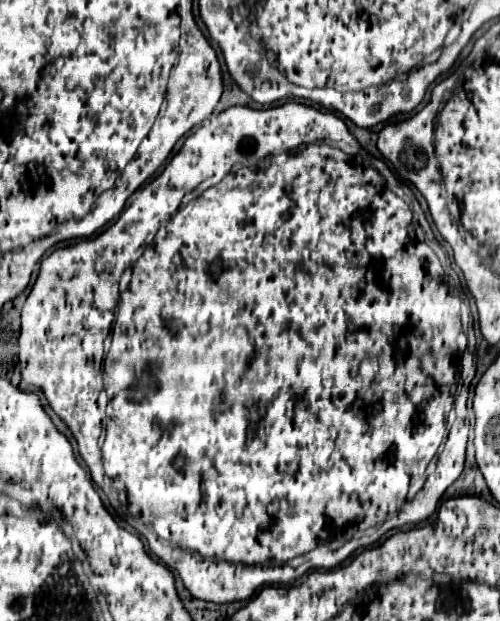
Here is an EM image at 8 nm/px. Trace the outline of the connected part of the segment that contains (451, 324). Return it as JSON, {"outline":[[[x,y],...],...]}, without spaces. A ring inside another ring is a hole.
{"outline":[[[288,101],[282,104],[282,106],[270,107],[266,110],[254,109],[246,105],[232,106],[232,108],[220,112],[220,114],[216,114],[216,116],[212,116],[210,120],[206,120],[206,124],[200,124],[198,128],[194,128],[192,134],[186,138],[184,146],[180,148],[180,152],[176,152],[174,158],[166,164],[164,171],[153,179],[152,182],[144,185],[147,187],[137,191],[138,200],[136,204],[124,209],[118,221],[111,225],[105,232],[98,234],[96,238],[88,238],[88,240],[76,242],[76,244],[72,244],[72,246],[58,248],[58,250],[54,250],[48,258],[44,258],[42,264],[40,264],[36,282],[34,282],[34,286],[32,286],[32,290],[30,290],[30,294],[28,294],[28,298],[26,298],[26,302],[24,302],[24,308],[22,308],[22,330],[20,330],[20,340],[18,340],[18,342],[20,342],[20,354],[18,354],[18,358],[20,358],[22,378],[24,378],[28,384],[32,384],[34,388],[42,388],[42,390],[44,390],[44,394],[46,394],[46,398],[48,398],[52,410],[54,410],[54,412],[66,422],[66,426],[72,430],[72,434],[74,434],[74,438],[76,438],[76,442],[78,442],[78,452],[80,452],[80,456],[84,458],[84,462],[86,462],[88,468],[92,468],[92,464],[90,464],[88,460],[94,458],[94,456],[100,456],[100,450],[102,450],[102,468],[104,468],[106,476],[110,478],[110,488],[114,486],[114,490],[120,492],[120,504],[122,504],[122,508],[126,510],[126,514],[130,514],[130,518],[136,518],[136,520],[144,522],[146,528],[148,528],[148,530],[146,530],[146,532],[148,532],[146,540],[148,545],[150,545],[150,555],[157,556],[153,558],[163,565],[168,566],[170,570],[174,570],[174,572],[182,578],[186,590],[188,590],[194,598],[208,600],[208,602],[216,602],[216,604],[246,600],[246,598],[250,598],[260,586],[266,586],[266,584],[286,584],[286,582],[290,582],[290,580],[300,578],[306,570],[312,570],[312,568],[324,568],[324,570],[336,568],[336,566],[342,564],[352,552],[356,552],[358,548],[366,548],[366,546],[374,544],[382,534],[386,534],[388,530],[392,530],[392,528],[396,528],[396,526],[398,526],[398,528],[400,528],[400,526],[414,526],[414,524],[412,524],[412,518],[404,518],[404,520],[400,518],[402,512],[406,512],[404,508],[406,508],[406,504],[408,504],[406,494],[408,494],[408,488],[410,488],[410,480],[412,480],[414,476],[422,476],[422,474],[424,474],[428,462],[430,462],[432,456],[436,454],[434,450],[436,450],[438,446],[442,446],[442,442],[446,440],[446,436],[448,436],[447,440],[444,442],[440,454],[438,454],[436,472],[434,472],[434,476],[428,476],[428,478],[426,478],[426,482],[424,482],[424,486],[422,486],[422,498],[416,498],[416,510],[422,506],[422,516],[416,516],[416,526],[418,526],[418,522],[430,518],[430,516],[436,512],[438,500],[442,498],[442,494],[446,492],[446,488],[448,488],[450,484],[454,484],[454,480],[458,480],[458,476],[460,476],[462,470],[464,470],[464,454],[466,454],[469,436],[466,414],[464,414],[464,412],[458,412],[456,426],[451,426],[449,434],[447,424],[452,424],[455,419],[454,402],[456,400],[457,384],[461,379],[462,354],[465,351],[469,351],[469,355],[473,357],[477,354],[477,341],[474,335],[474,328],[480,328],[478,306],[476,306],[474,296],[472,296],[472,301],[464,300],[464,293],[470,293],[470,290],[468,290],[464,272],[460,270],[460,266],[458,266],[456,260],[454,260],[454,250],[452,250],[452,247],[447,248],[444,245],[433,247],[435,242],[438,243],[438,240],[431,229],[424,211],[411,190],[402,182],[395,187],[386,186],[386,180],[372,168],[370,162],[364,162],[364,160],[362,160],[362,156],[358,154],[358,150],[362,150],[362,148],[360,148],[360,144],[352,138],[352,134],[348,132],[344,120],[340,120],[340,118],[334,116],[334,114],[322,114],[322,112],[314,110],[312,106],[306,106],[306,104],[296,101]],[[244,140],[250,142],[250,146],[252,146],[252,142],[254,142],[256,148],[254,148],[254,150],[246,150],[246,146],[240,144],[240,142],[244,142]],[[218,174],[226,174],[226,176],[218,182],[218,180],[214,178],[214,176],[218,176]],[[212,178],[214,178],[214,182],[216,182],[212,188],[204,190],[204,194],[202,194],[198,200],[190,200],[186,206],[181,206],[185,194],[194,190],[198,184],[202,184],[202,182],[206,182],[206,180],[212,180]],[[134,232],[136,232],[136,240],[138,240],[138,242],[136,242],[136,248],[144,246],[144,244],[148,244],[148,246],[144,246],[144,254],[140,254],[140,258],[136,258],[136,260],[132,262],[132,280],[130,280],[130,286],[128,286],[126,292],[120,294],[120,276],[122,276],[122,272],[124,272],[124,266],[120,266],[120,270],[118,270],[118,266],[112,266],[112,270],[108,268],[108,256],[110,256],[110,254],[108,254],[108,252],[110,252],[108,248],[114,248],[114,242],[120,244],[120,242],[130,242],[130,240],[134,240],[134,238],[132,238]],[[400,326],[408,328],[408,334],[412,332],[412,336],[408,336],[408,340],[410,340],[408,344],[410,344],[410,346],[408,346],[408,348],[404,346],[404,352],[408,352],[408,356],[406,356],[404,360],[400,360],[400,366],[404,366],[404,370],[400,370],[400,374],[404,374],[404,378],[400,378],[400,386],[396,386],[396,400],[404,398],[404,394],[410,392],[410,396],[412,396],[412,398],[410,398],[410,400],[412,400],[410,404],[406,404],[406,402],[398,402],[398,404],[396,404],[394,398],[390,398],[390,394],[388,394],[388,386],[390,386],[390,382],[392,382],[390,376],[394,374],[394,352],[398,350],[398,338],[406,334],[406,332],[402,332]],[[110,332],[112,332],[112,346],[110,346],[108,358],[106,358],[106,372],[102,374],[104,342],[106,342],[106,338],[110,336]],[[144,342],[146,342],[146,344],[150,342],[148,346],[150,346],[150,350],[152,350],[152,356],[156,356],[156,350],[158,350],[158,352],[162,352],[162,348],[166,350],[166,342],[172,342],[172,346],[168,346],[168,350],[166,350],[166,358],[162,358],[162,366],[158,368],[158,374],[160,374],[160,372],[164,374],[164,380],[166,380],[166,386],[168,386],[168,400],[172,400],[172,406],[168,404],[168,400],[164,400],[164,396],[160,398],[160,394],[158,394],[158,386],[156,386],[156,384],[160,384],[160,380],[156,382],[156,376],[142,376],[142,374],[140,374],[142,366],[140,366],[138,354],[144,354]],[[102,388],[104,388],[104,392],[106,392],[106,396],[108,396],[108,402],[106,402],[106,440],[104,440],[104,444],[102,444],[102,448],[100,448],[100,446],[98,446],[98,438],[100,438],[100,432],[102,432],[102,416],[100,416],[100,410],[98,410],[98,396],[100,396]],[[172,408],[174,408],[174,418],[180,418],[180,426],[172,426],[172,424],[170,424],[170,420],[172,420],[172,418],[170,418],[170,416],[172,416]],[[168,430],[176,430],[176,442],[168,442],[168,438],[164,438],[164,434],[168,434]]]}

